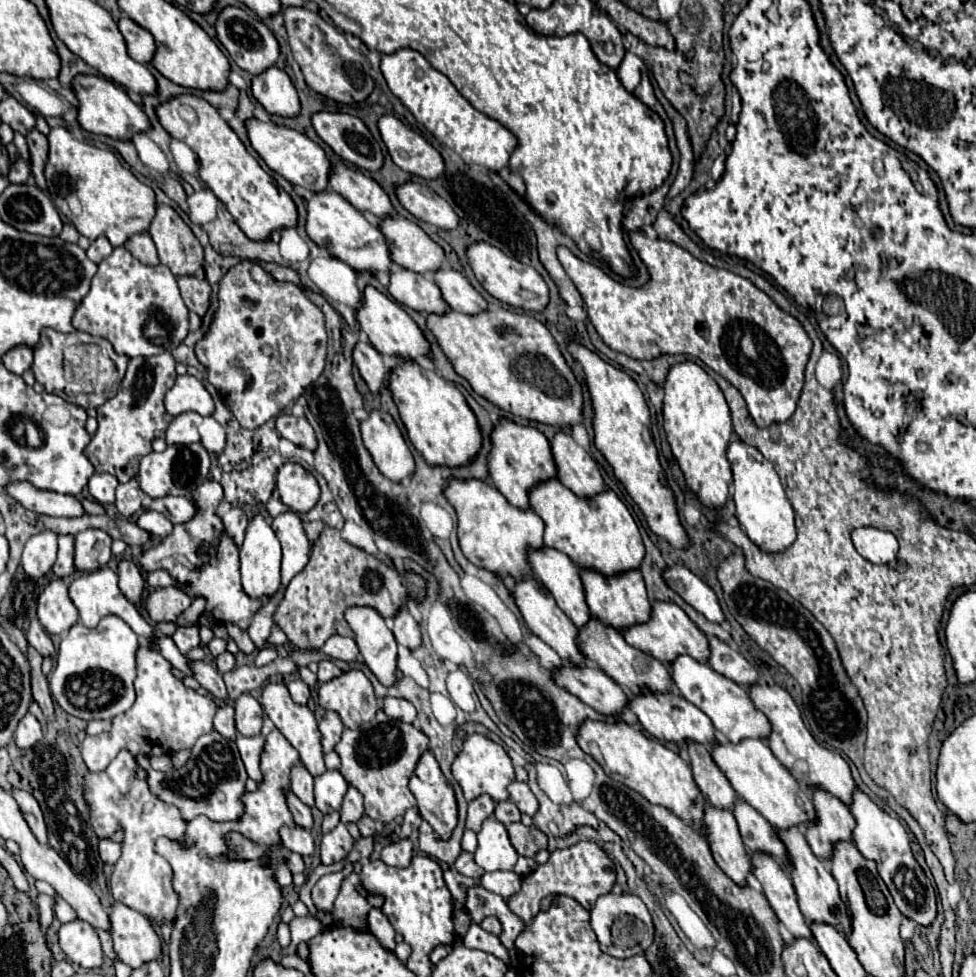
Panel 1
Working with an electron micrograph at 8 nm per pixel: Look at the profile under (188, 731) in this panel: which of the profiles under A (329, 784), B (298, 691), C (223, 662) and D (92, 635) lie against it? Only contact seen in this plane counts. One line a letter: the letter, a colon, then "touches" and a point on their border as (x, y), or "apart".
A: apart
B: apart
C: apart
D: touches (133, 683)

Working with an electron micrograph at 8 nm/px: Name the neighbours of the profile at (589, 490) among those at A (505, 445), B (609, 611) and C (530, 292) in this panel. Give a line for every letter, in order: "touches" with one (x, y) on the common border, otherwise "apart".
A: touches (553, 458)
B: apart
C: apart

